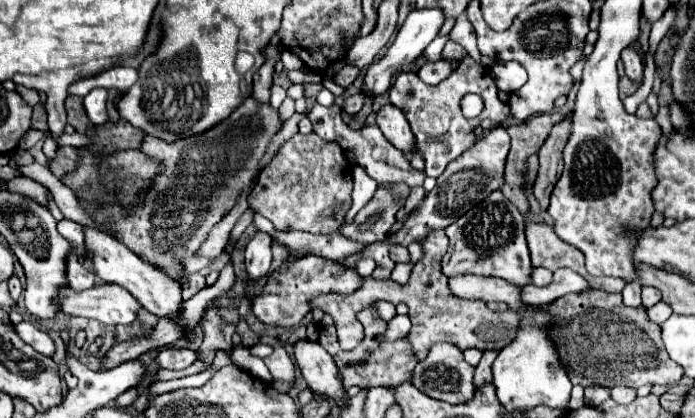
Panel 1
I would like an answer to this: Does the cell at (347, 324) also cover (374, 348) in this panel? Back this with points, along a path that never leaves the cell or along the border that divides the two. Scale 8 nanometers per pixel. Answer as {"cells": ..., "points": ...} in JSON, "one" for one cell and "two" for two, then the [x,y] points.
{"cells":"two","points":[[349,352],[357,347],[357,345],[360,345],[361,341],[365,339],[365,328],[356,318],[356,314],[362,311]]}

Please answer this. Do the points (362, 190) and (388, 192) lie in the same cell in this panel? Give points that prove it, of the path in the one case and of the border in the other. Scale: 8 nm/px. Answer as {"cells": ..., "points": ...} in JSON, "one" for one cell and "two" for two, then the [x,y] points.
{"cells":"two","points":[[344,222],[351,222],[355,218],[358,212],[373,198],[380,184]]}

